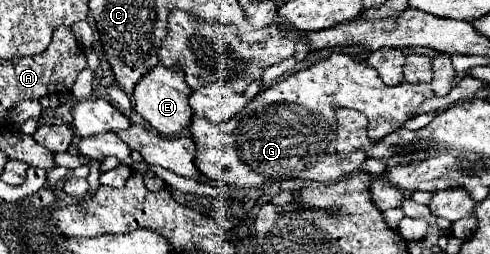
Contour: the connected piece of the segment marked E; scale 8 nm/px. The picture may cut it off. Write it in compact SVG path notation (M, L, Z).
M156 65L156 69L150 69L142 81L136 83L132 91L132 103L134 109L162 135L176 135L182 129L188 129L192 121L192 109L188 105L192 89L184 81L184 73L178 69L168 69L164 65Z

